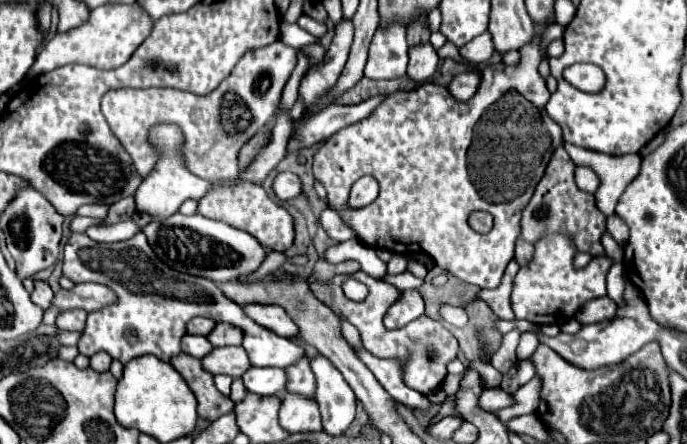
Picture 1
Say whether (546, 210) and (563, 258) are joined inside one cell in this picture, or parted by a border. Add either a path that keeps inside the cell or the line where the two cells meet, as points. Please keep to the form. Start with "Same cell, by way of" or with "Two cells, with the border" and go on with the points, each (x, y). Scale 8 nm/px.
Two cells, with the border (524, 266), (534, 256), (534, 243), (537, 243), (538, 239), (541, 239), (544, 235), (554, 233), (569, 235), (575, 243), (575, 250), (577, 252)

